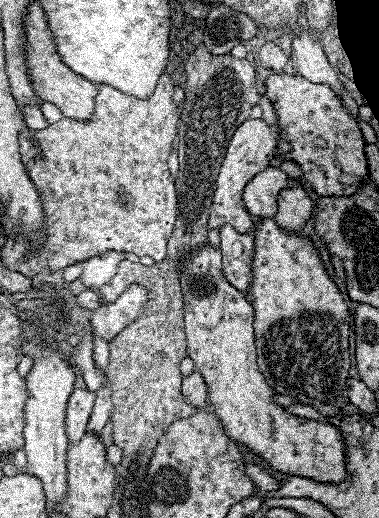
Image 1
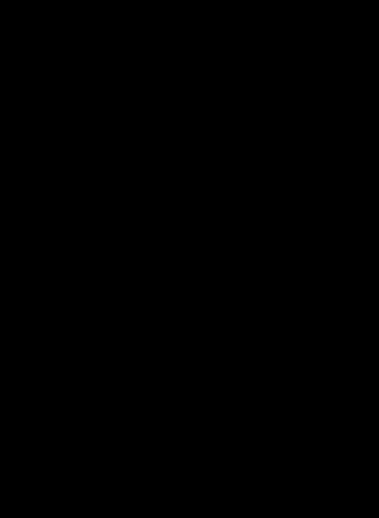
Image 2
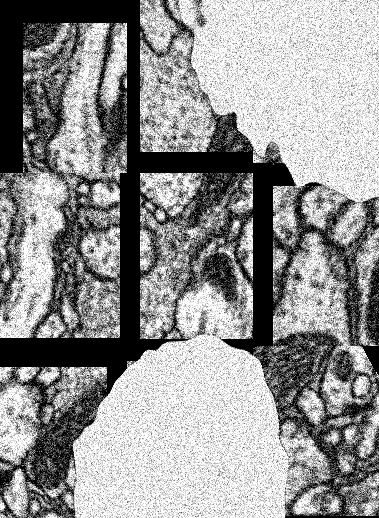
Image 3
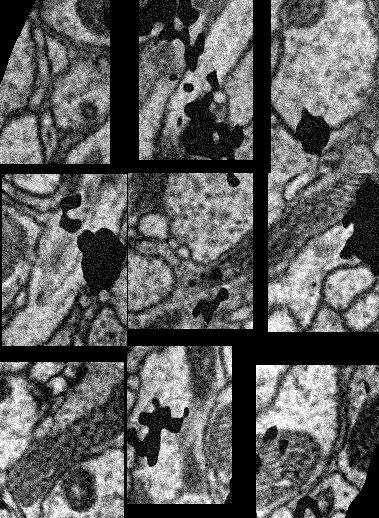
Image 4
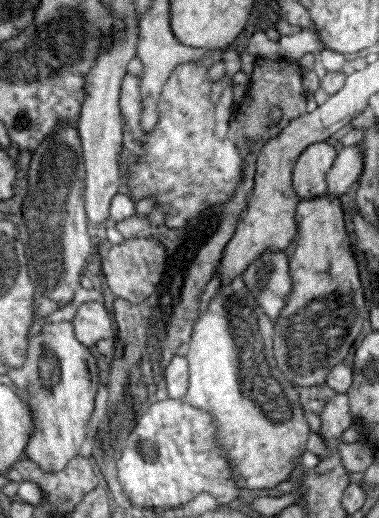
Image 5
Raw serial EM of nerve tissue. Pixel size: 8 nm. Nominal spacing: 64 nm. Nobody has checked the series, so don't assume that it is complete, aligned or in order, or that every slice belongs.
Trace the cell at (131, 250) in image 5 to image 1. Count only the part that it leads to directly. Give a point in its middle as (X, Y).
(110, 319)

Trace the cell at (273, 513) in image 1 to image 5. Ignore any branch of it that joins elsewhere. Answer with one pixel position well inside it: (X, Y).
(292, 517)

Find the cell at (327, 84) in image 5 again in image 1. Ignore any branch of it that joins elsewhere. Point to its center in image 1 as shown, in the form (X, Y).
(273, 57)

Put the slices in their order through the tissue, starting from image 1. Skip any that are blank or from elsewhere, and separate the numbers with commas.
1, 3, 4, 5

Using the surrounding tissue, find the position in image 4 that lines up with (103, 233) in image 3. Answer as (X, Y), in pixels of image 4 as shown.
(133, 263)

